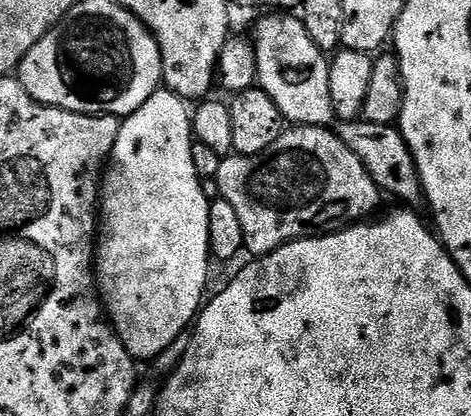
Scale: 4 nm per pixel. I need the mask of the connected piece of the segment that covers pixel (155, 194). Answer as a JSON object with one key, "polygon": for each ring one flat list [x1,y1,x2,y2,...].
{"polygon":[[166,89,155,91,153,97,149,97,149,101,145,101,145,105,141,105,141,109,137,109,120,122,117,141,113,145,110,160,106,164,105,174,101,179,101,230,97,235,95,252,97,290,101,296,105,314,115,329,115,335,121,341,121,345,125,345,125,349,131,354,132,359,136,361,142,361,142,359,153,361,161,353,165,353,165,349,169,349,169,345,173,345,173,341,177,341,177,337,184,335,194,324,204,306,205,296,208,294,207,270,210,269,211,263,213,264,209,237,209,213,212,200,207,199,206,193,203,192,204,180,200,179,197,169,193,169,192,112,189,107,187,111,187,107,188,104,180,95,174,95,172,91]]}

